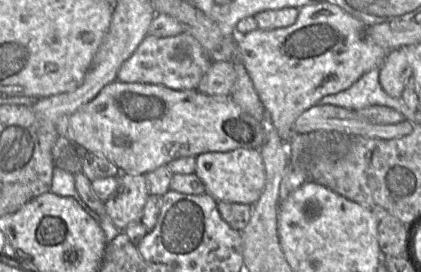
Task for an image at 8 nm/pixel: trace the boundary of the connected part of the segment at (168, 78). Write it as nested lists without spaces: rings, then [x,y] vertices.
[[[186,32],[171,37],[146,35],[119,68],[116,80],[123,83],[163,85],[173,90],[192,90],[198,88],[211,63],[200,43]]]

